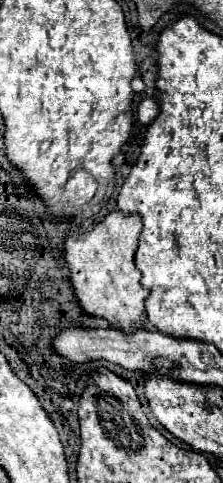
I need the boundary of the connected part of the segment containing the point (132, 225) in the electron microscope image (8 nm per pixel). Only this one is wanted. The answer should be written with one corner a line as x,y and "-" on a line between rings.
112,210
100,222
92,224
90,230
68,230
64,238
64,260
82,310
120,326
124,332
136,332
146,324
144,298
148,296
148,290
140,286
140,272
134,268
140,230
140,214

